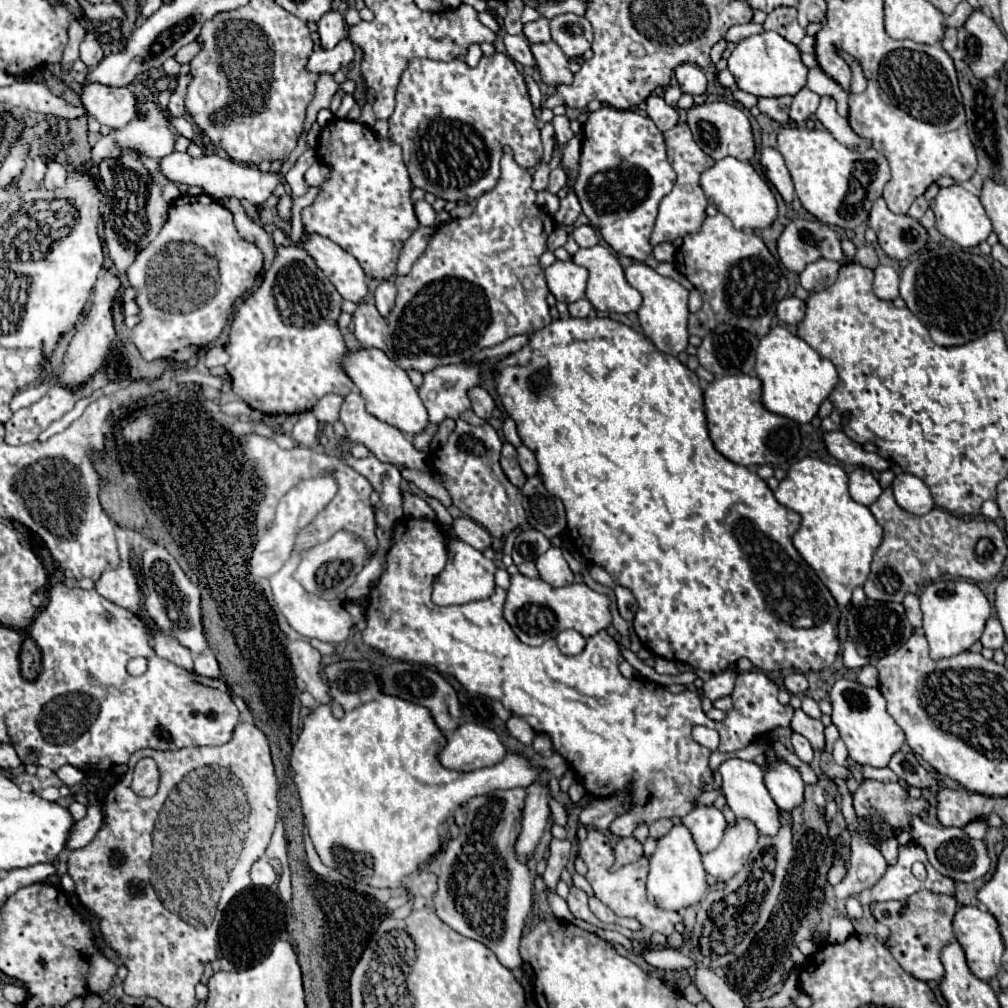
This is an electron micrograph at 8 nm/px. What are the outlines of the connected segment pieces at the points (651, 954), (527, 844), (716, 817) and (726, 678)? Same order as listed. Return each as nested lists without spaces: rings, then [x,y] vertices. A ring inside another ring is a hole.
[[[644,948],[640,950],[644,960],[656,968],[674,970],[674,968],[696,968],[690,956],[678,954],[674,948]]]
[[[534,782],[532,786],[526,788],[526,806],[524,806],[524,822],[522,822],[522,832],[516,842],[516,854],[522,862],[528,862],[534,848],[538,846],[548,818],[550,818],[550,786],[542,782]]]
[[[696,806],[690,814],[682,818],[682,822],[692,832],[692,838],[702,854],[718,846],[728,826],[728,822],[724,820],[724,814],[716,806]]]
[[[726,670],[722,674],[712,676],[702,686],[704,696],[710,698],[710,700],[718,700],[722,696],[730,696],[732,690],[734,690],[734,680],[736,680],[736,672],[734,670]]]

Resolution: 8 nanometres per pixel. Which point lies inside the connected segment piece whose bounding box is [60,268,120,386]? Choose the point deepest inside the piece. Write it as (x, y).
(88, 348)

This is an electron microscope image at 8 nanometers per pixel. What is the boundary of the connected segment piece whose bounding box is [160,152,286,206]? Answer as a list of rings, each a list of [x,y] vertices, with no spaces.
[[[172,152],[170,156],[162,158],[160,162],[160,172],[176,182],[176,184],[188,184],[188,186],[200,186],[204,192],[218,200],[222,196],[236,196],[240,200],[248,200],[250,204],[260,206],[262,202],[268,200],[268,196],[274,192],[278,184],[286,184],[286,178],[282,172],[262,172],[258,166],[246,166],[246,164],[236,164],[230,158],[220,158],[216,154],[206,154],[202,158],[192,158],[186,152]]]

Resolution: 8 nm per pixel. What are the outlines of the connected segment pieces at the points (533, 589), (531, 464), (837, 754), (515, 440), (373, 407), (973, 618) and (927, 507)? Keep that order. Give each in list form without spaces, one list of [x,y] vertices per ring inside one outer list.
[[[516,574],[510,580],[504,618],[512,626],[514,634],[528,646],[540,646],[542,642],[556,638],[566,628],[574,628],[584,638],[590,638],[612,624],[610,598],[606,594],[592,590],[584,582],[554,588],[542,578],[526,578],[522,574]]]
[[[524,444],[518,448],[518,460],[520,460],[520,466],[524,470],[526,476],[534,476],[538,472],[538,462],[536,462],[536,456],[530,448],[526,448]]]
[[[838,738],[838,740],[836,740],[836,744],[834,744],[834,752],[832,752],[832,756],[834,756],[836,764],[844,766],[846,770],[852,770],[850,762],[848,762],[848,750],[846,750],[846,746],[844,746],[844,742],[842,742],[840,738]]]
[[[506,418],[506,420],[504,420],[502,432],[504,432],[504,438],[506,438],[514,448],[520,446],[520,438],[518,438],[518,432],[516,432],[516,422],[514,422],[512,418]]]
[[[378,348],[358,350],[352,356],[344,356],[342,366],[346,374],[352,378],[352,382],[360,388],[362,398],[366,400],[366,410],[372,416],[398,428],[410,438],[426,430],[428,414],[426,414],[426,406],[422,406],[422,400],[418,398],[418,388],[410,382],[408,374],[400,366],[396,366],[382,350]]]
[[[936,580],[930,582],[920,594],[920,606],[924,612],[924,634],[930,644],[930,658],[942,660],[966,652],[976,640],[980,640],[986,620],[990,618],[990,602],[982,590],[968,580]]]
[[[908,472],[898,474],[894,478],[892,488],[894,488],[896,502],[912,514],[920,516],[920,514],[926,514],[934,508],[934,500],[930,496],[928,486],[914,474],[908,474]]]

